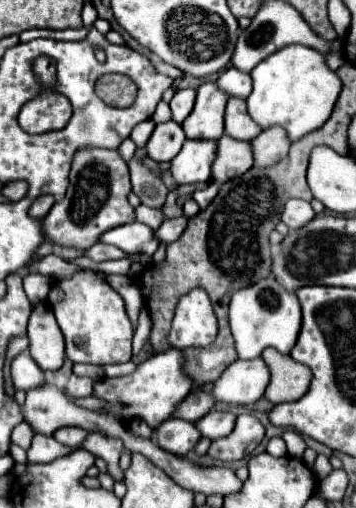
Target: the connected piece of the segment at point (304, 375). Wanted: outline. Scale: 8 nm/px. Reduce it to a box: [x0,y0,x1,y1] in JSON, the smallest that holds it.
[261,348,311,404]

